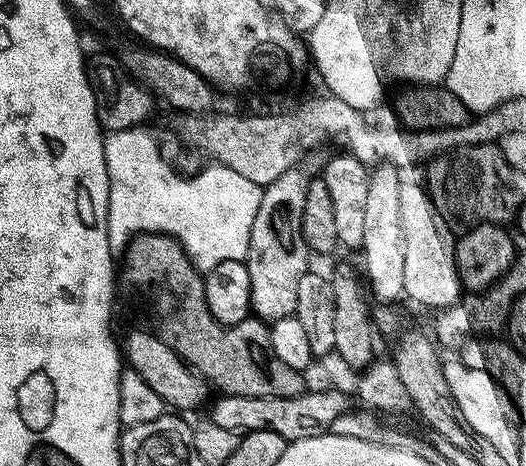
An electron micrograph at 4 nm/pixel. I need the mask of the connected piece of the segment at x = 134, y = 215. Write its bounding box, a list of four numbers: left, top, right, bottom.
[103,128,264,272]

